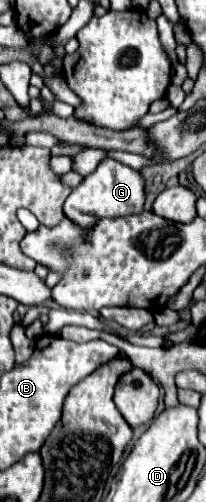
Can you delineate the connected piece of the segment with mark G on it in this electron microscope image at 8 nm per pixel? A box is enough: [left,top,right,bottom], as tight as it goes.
[64,158,144,236]

